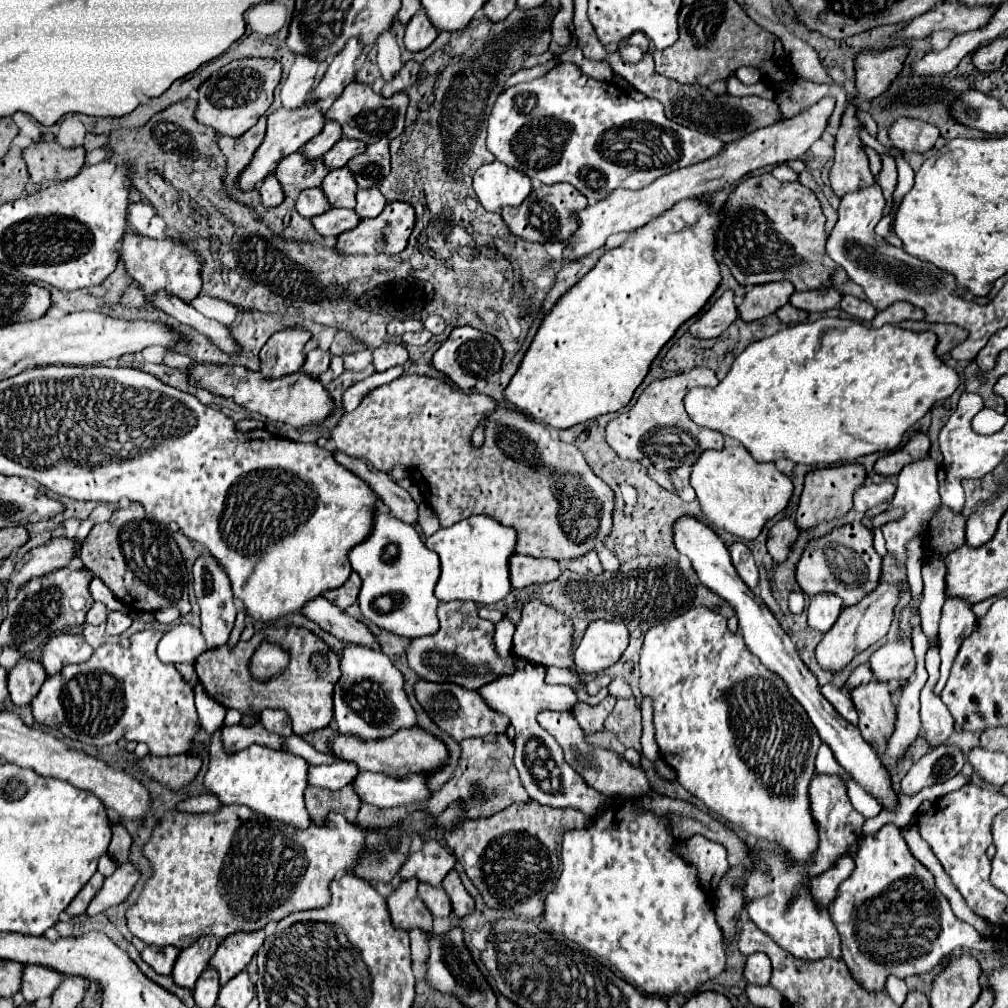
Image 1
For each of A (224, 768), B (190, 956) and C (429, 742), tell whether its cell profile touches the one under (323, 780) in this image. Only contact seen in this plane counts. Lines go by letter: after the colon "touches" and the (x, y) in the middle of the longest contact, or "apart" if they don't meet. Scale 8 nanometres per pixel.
A: touches (307, 775)
B: apart
C: touches (352, 762)

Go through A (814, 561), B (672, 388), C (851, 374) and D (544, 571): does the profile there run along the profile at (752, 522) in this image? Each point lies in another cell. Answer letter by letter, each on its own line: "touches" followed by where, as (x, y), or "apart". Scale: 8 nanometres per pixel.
A: apart
B: touches (704, 452)
C: touches (753, 456)
D: apart

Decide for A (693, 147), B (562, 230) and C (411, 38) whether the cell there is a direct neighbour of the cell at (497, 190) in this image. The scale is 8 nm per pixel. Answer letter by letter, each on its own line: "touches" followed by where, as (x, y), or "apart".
A: touches (513, 168)
B: touches (518, 204)
C: apart

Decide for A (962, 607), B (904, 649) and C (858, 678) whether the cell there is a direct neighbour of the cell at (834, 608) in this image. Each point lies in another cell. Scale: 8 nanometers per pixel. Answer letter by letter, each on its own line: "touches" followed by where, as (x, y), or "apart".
A: apart
B: apart
C: apart

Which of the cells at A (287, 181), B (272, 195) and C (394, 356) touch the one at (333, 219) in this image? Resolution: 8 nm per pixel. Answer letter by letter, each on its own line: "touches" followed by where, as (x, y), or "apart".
A: apart
B: apart
C: apart

